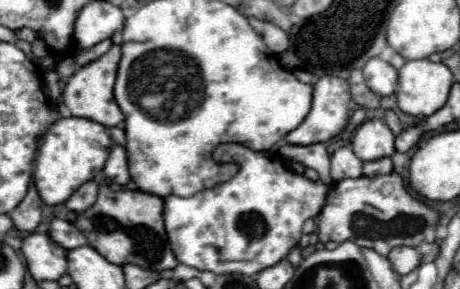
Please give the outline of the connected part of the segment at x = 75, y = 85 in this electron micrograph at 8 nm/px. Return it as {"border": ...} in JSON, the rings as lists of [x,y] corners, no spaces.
{"border":[[[113,45],[103,57],[83,65],[79,71],[75,71],[71,75],[71,79],[67,81],[67,85],[63,89],[63,103],[67,105],[71,115],[91,119],[105,127],[115,127],[115,125],[123,123],[123,113],[113,99],[113,83],[115,83],[119,59],[121,59],[121,47]]]}

